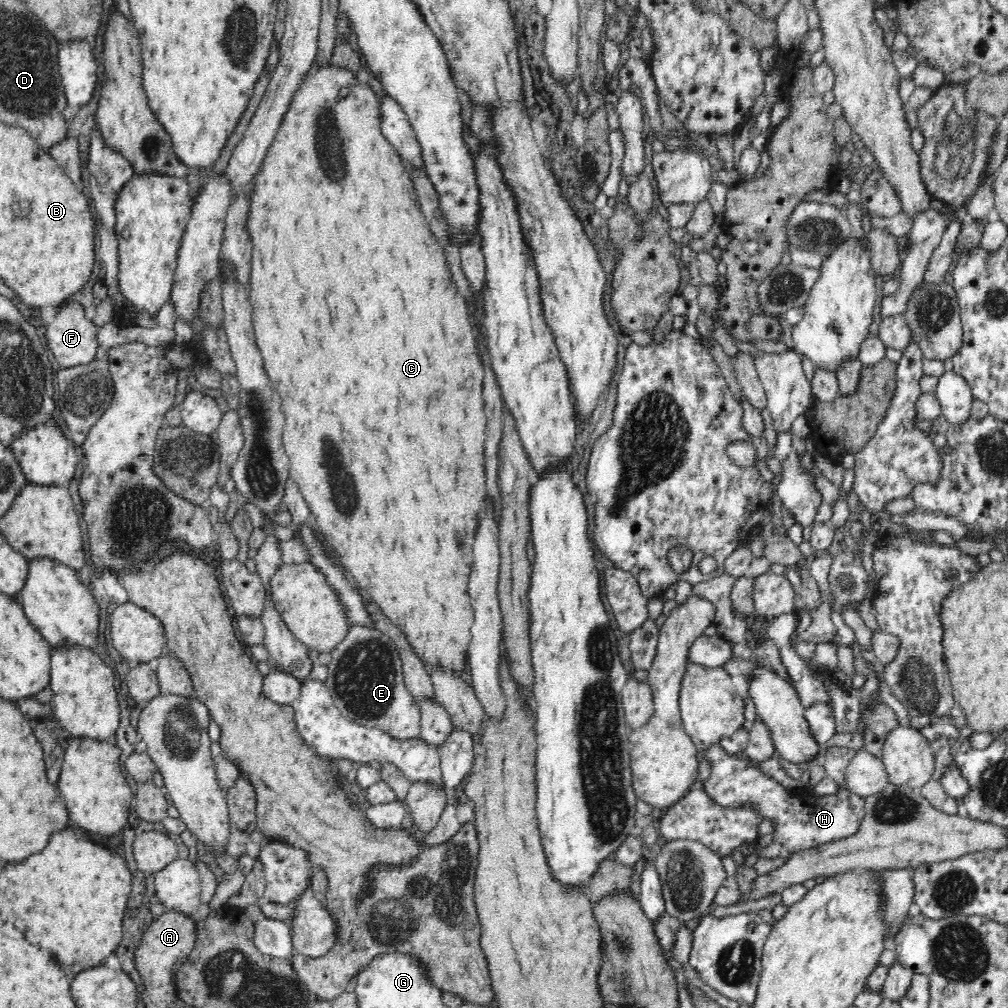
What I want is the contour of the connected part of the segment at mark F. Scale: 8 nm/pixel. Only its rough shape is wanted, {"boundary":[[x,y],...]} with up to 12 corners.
{"boundary":[[71,301],[45,324],[62,369],[90,364],[97,326]]}

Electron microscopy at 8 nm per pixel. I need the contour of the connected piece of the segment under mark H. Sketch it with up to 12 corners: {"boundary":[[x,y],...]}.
{"boundary":[[718,743],[703,790],[730,809],[774,823],[791,854],[852,836],[865,797],[782,787]]}

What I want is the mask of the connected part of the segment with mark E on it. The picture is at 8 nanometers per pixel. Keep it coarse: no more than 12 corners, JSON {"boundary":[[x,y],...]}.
{"boundary":[[361,624],[329,655],[342,716],[398,740],[420,705],[386,633]]}

